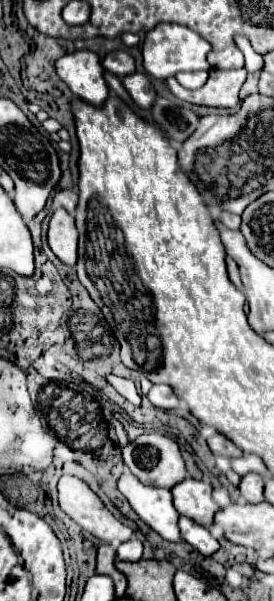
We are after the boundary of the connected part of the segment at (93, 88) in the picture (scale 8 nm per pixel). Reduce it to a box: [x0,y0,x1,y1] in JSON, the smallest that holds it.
[55,50,109,106]

